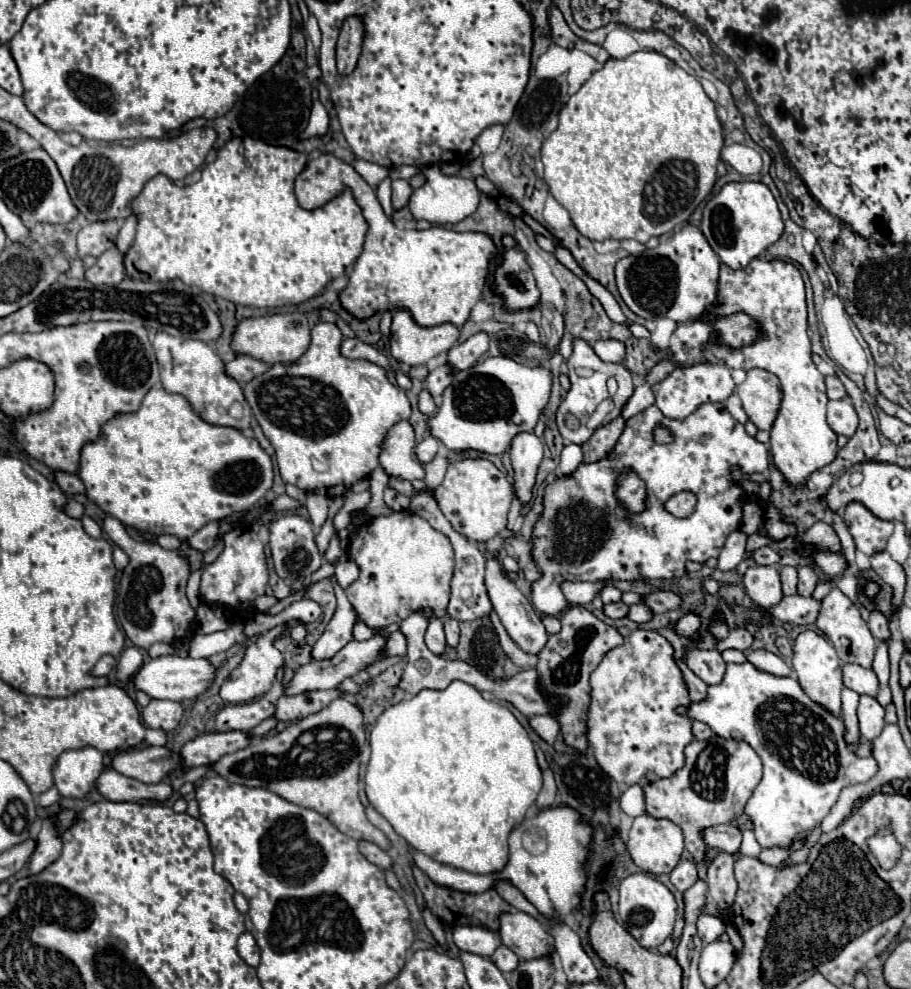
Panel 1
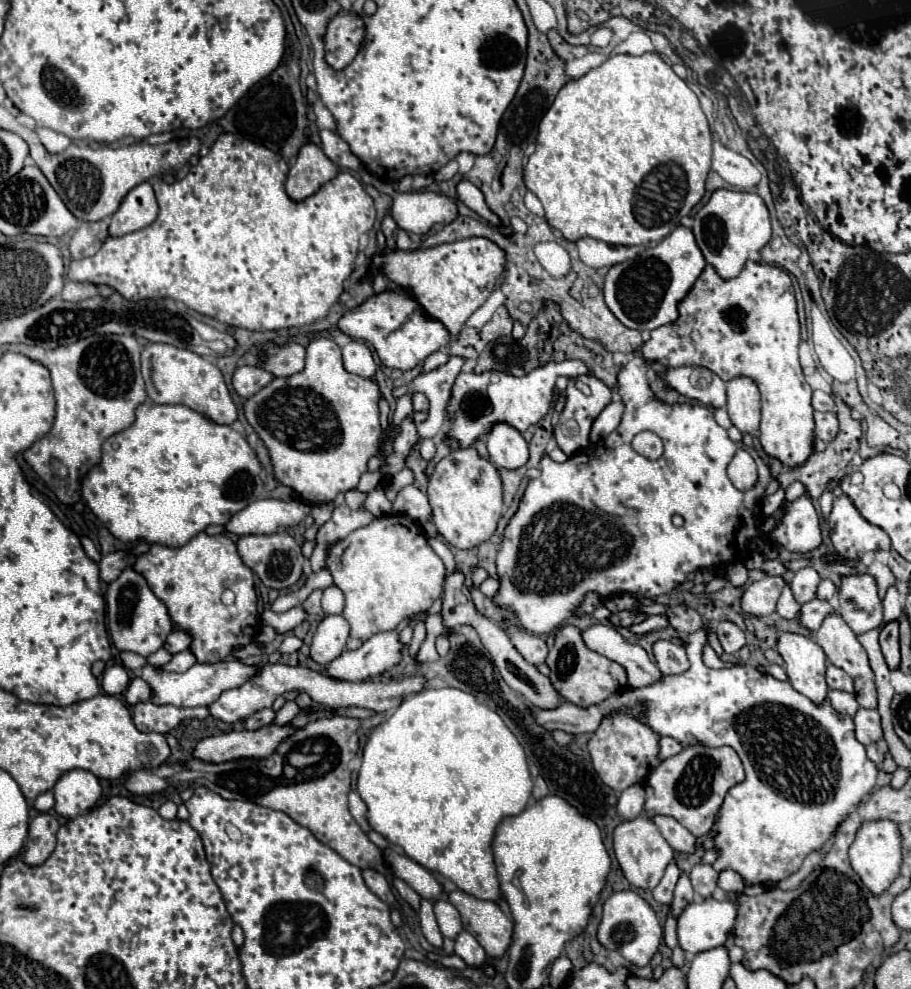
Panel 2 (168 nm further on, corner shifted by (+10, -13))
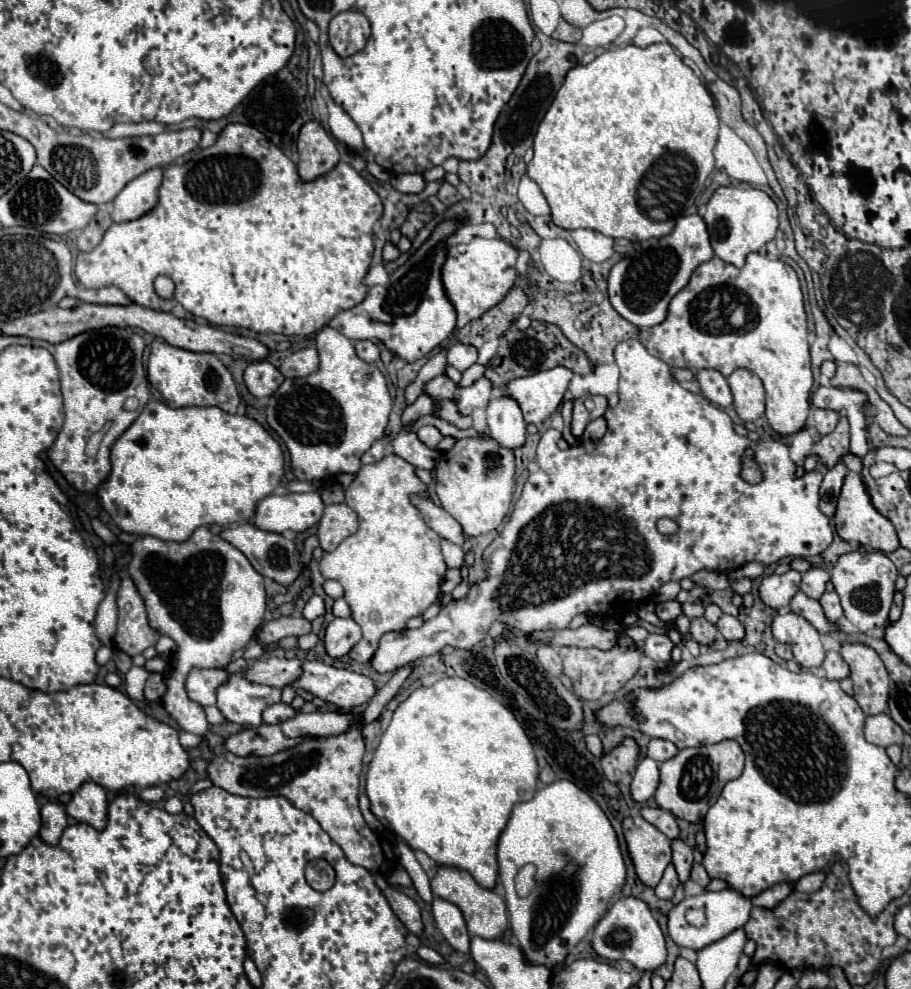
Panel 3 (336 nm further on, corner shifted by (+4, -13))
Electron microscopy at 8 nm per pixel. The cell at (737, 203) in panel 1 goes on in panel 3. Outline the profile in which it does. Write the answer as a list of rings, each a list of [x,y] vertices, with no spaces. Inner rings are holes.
[[[719,187],[711,195],[703,219],[709,229],[711,245],[715,249],[715,255],[721,257],[727,263],[733,263],[735,267],[743,267],[745,257],[751,251],[759,251],[765,243],[769,243],[775,237],[777,231],[777,205],[775,201],[761,189],[755,187]]]

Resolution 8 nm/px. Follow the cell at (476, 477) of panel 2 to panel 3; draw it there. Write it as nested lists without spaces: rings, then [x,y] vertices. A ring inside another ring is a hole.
[[[473,437],[459,439],[453,449],[443,453],[435,467],[435,491],[441,501],[441,507],[455,517],[465,535],[483,535],[497,529],[513,499],[515,485],[515,457],[511,449],[505,449],[493,437]]]

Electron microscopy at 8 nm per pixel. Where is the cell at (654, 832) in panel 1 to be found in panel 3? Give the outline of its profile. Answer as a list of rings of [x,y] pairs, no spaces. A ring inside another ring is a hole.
[[[639,815],[623,821],[623,833],[637,877],[647,887],[655,887],[671,863],[671,839]]]

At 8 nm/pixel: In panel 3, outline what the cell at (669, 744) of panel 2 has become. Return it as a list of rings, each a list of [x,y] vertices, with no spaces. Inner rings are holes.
[[[651,739],[649,749],[647,749],[647,755],[651,759],[655,759],[657,763],[671,759],[675,753],[677,753],[677,747],[671,741],[665,741],[665,739]]]

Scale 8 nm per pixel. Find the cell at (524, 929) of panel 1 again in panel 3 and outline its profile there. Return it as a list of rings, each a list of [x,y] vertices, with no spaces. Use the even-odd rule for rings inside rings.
[[[439,865],[435,877],[431,879],[431,891],[433,891],[433,895],[455,903],[463,911],[467,927],[469,927],[469,931],[473,935],[479,935],[483,939],[497,939],[507,929],[507,907],[505,907],[505,901],[497,893],[493,893],[491,889],[485,889],[485,887],[477,885],[475,879],[465,869]]]

